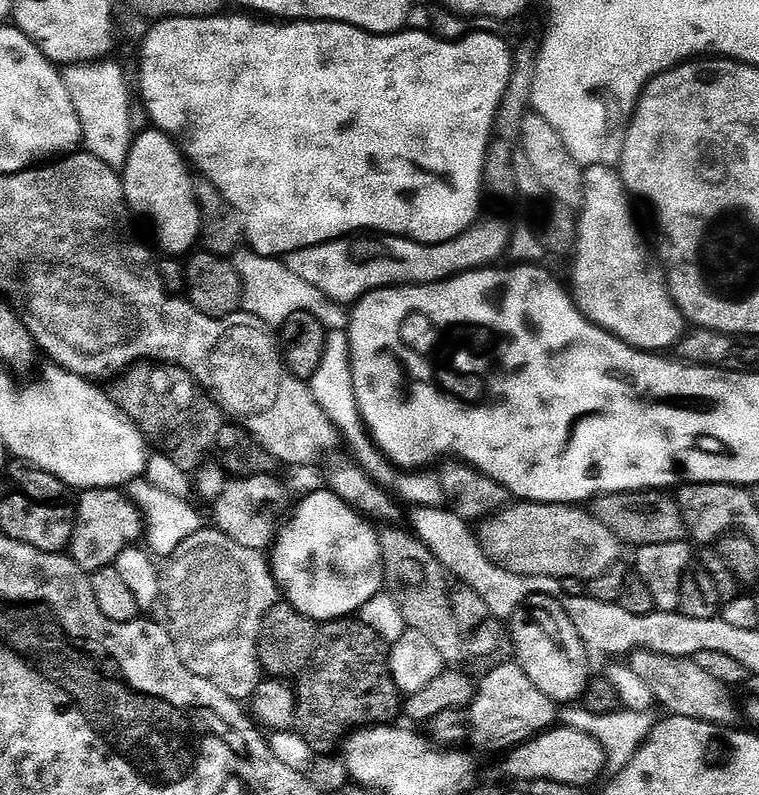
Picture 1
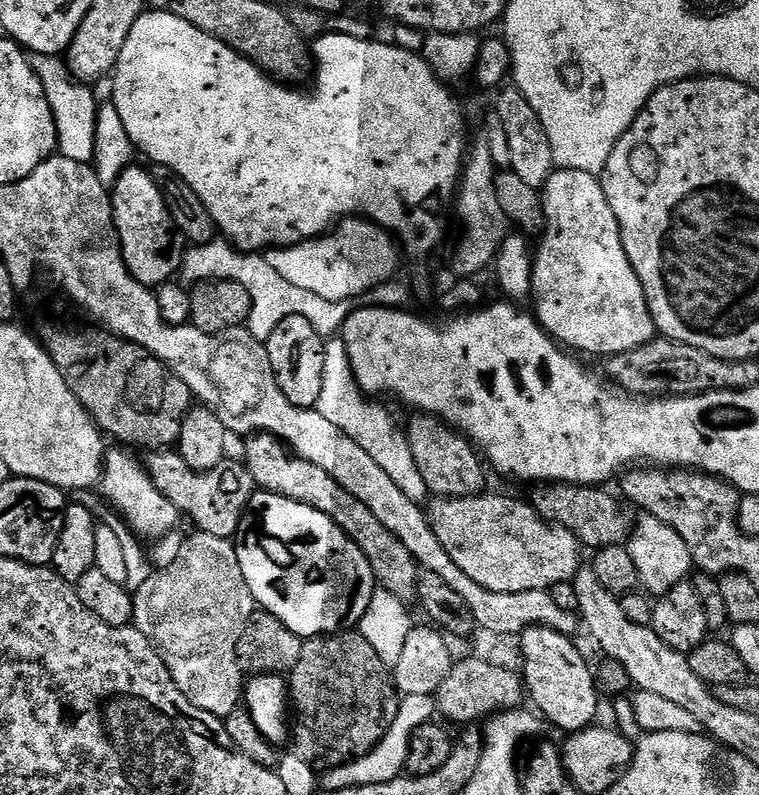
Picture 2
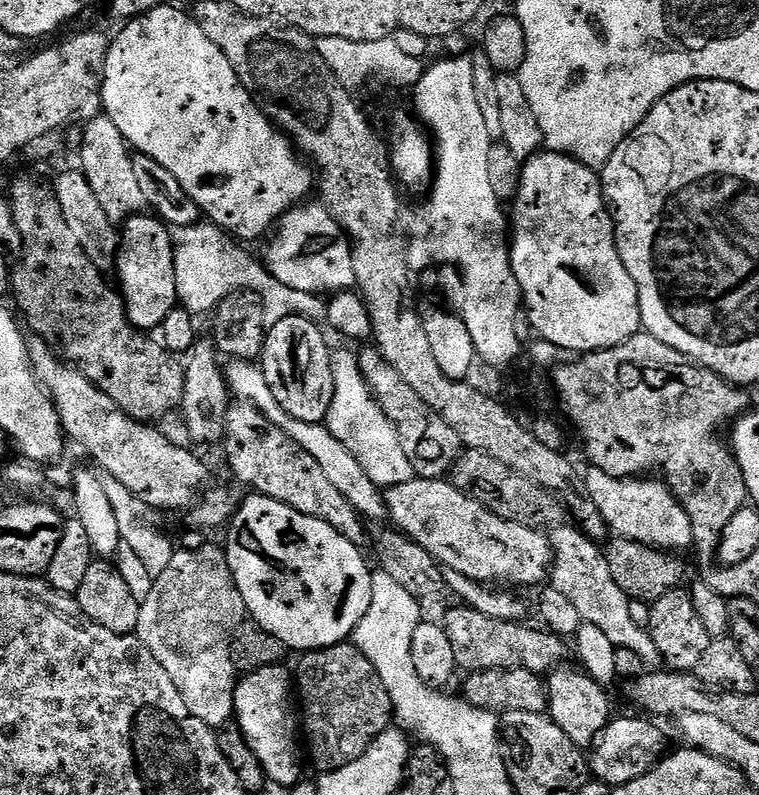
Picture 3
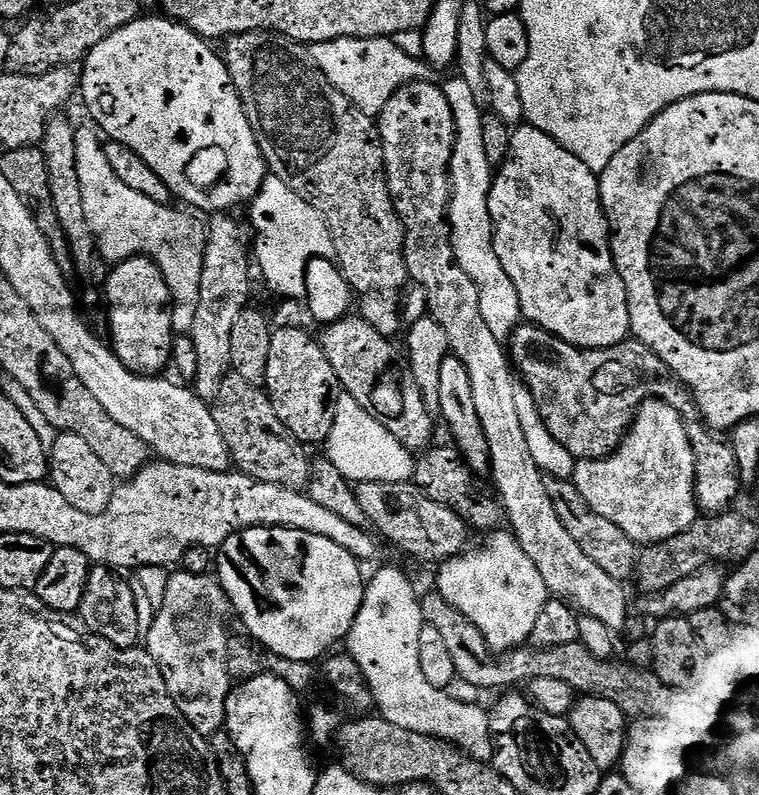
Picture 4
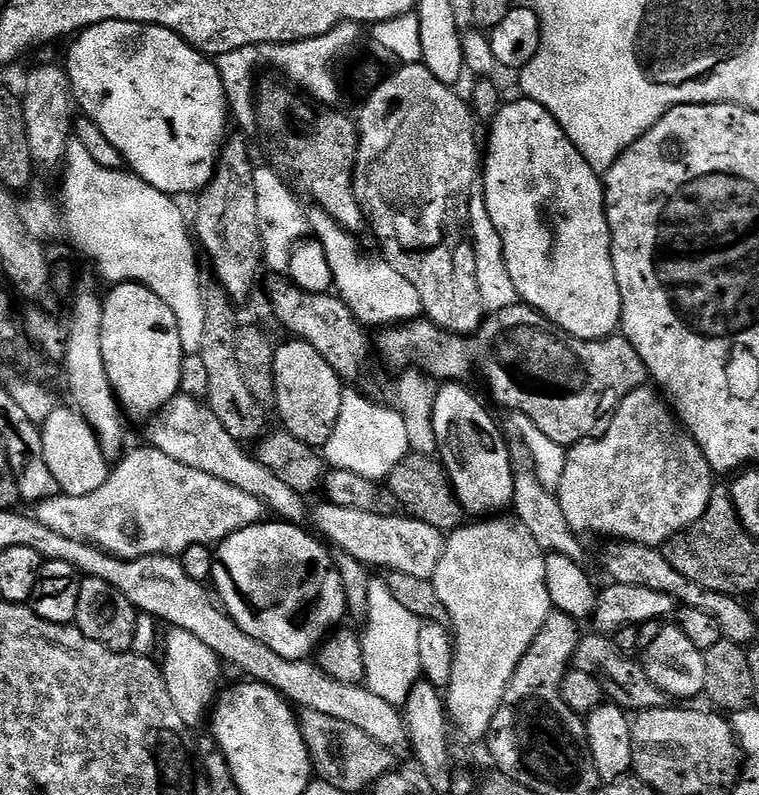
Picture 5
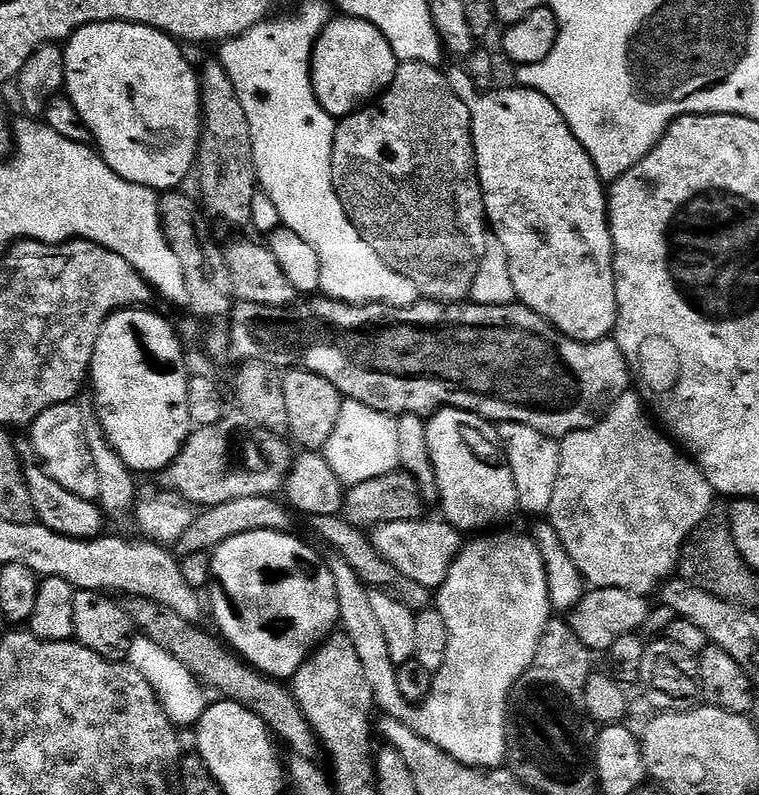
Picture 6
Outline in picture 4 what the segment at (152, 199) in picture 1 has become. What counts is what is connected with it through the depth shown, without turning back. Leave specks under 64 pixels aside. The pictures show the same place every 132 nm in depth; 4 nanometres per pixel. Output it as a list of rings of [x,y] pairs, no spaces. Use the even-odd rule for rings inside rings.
[[[131,256],[129,260],[119,261],[116,268],[108,276],[104,284],[104,292],[108,295],[108,328],[112,331],[110,347],[124,365],[139,376],[156,376],[164,367],[168,368],[172,359],[172,309],[174,301],[170,286],[166,286],[166,278],[162,278],[162,270],[153,262],[151,256]]]

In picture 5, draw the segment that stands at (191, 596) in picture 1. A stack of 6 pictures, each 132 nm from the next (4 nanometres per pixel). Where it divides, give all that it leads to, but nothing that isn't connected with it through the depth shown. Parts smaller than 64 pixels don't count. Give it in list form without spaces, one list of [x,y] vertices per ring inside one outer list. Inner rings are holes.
[[[172,628],[169,636],[162,640],[162,648],[164,644],[164,660],[162,659],[162,671],[164,673],[164,681],[166,682],[166,690],[170,690],[170,698],[174,702],[178,715],[181,716],[182,722],[186,722],[189,730],[196,730],[200,723],[209,719],[210,713],[218,699],[218,693],[222,688],[222,661],[214,654],[214,650],[210,650],[210,646],[198,642],[198,638],[194,638],[194,634],[186,634],[186,630],[181,628]]]

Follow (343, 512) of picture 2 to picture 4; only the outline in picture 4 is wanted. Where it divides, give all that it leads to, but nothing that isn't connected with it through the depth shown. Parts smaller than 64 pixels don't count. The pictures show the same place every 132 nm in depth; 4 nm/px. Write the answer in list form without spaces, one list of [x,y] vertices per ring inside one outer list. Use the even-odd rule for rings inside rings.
[[[229,371],[222,386],[218,386],[218,394],[210,407],[214,422],[218,422],[218,430],[222,430],[222,438],[232,456],[232,463],[239,471],[258,482],[307,489],[313,465],[313,461],[308,460],[309,449],[286,430],[263,387],[246,382],[246,378]]]

